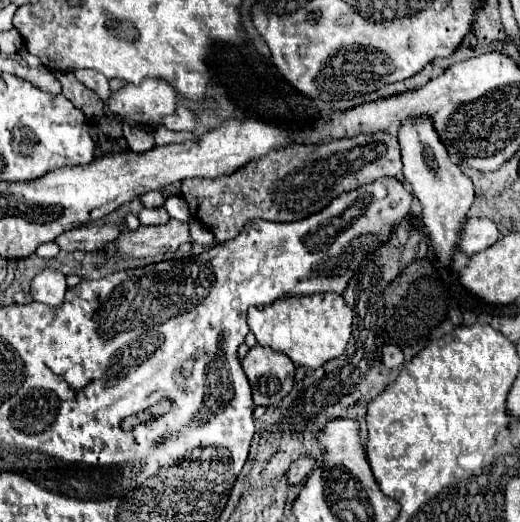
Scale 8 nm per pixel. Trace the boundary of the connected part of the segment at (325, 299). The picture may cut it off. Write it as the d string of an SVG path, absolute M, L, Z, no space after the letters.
M342 294L290 296L280 298L270 306L250 308L248 326L256 334L258 344L288 354L294 364L320 368L324 362L344 352L352 332L352 310Z

